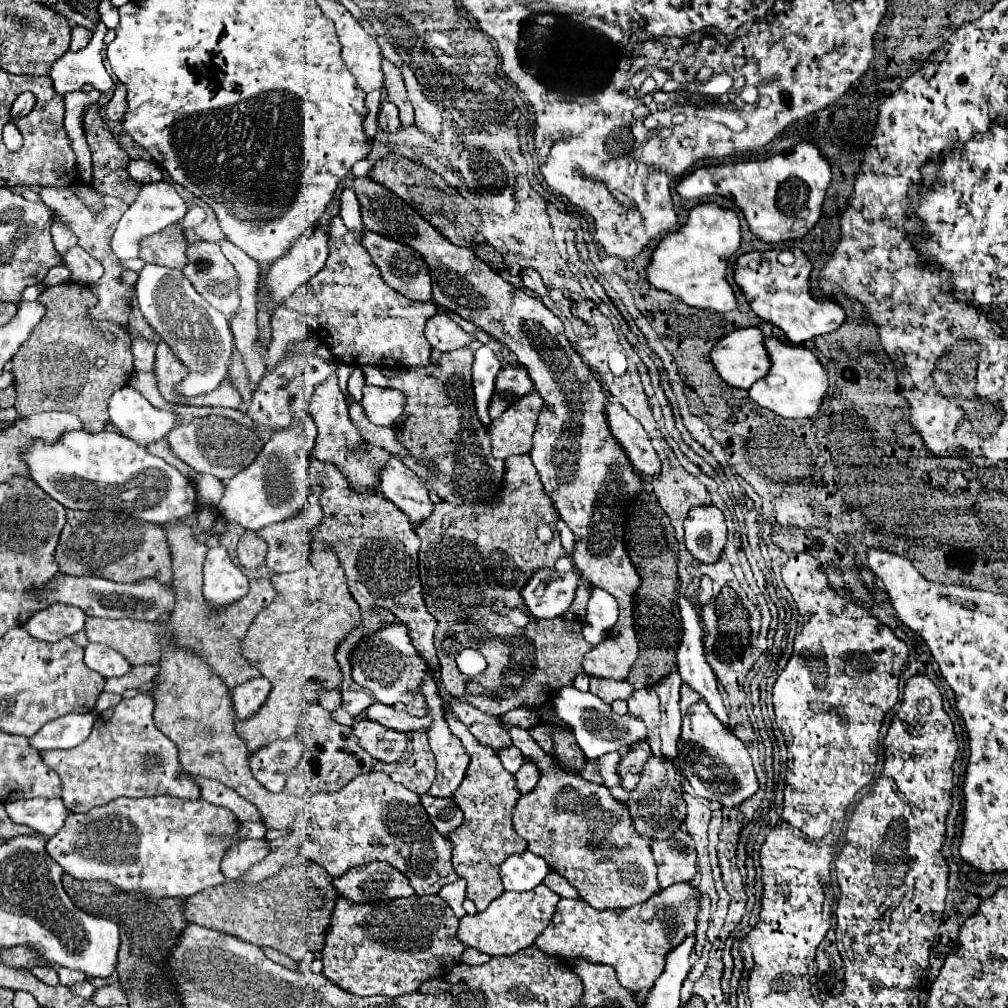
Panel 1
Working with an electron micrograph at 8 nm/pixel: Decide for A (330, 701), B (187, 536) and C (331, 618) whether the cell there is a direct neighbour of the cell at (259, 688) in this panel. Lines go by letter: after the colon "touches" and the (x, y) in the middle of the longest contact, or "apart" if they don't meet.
A: apart
B: touches (245, 681)
C: touches (263, 701)

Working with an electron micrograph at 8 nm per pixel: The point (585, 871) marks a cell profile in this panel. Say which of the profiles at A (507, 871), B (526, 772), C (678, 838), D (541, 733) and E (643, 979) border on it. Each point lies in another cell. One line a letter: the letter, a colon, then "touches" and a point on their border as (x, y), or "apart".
A: touches (540, 857)
B: touches (538, 778)
C: touches (655, 864)
D: touches (539, 744)
E: touches (617, 908)

